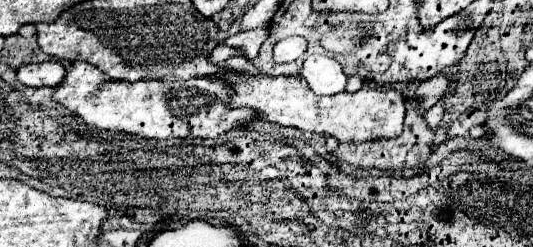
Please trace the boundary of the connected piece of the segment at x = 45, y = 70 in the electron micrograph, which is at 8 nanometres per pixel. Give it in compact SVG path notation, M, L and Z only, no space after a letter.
M49 60L43 64L23 64L17 68L17 80L25 86L49 86L57 88L65 78L65 66L57 60Z

